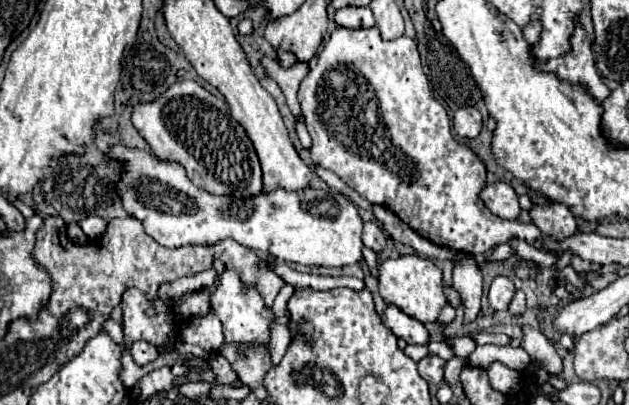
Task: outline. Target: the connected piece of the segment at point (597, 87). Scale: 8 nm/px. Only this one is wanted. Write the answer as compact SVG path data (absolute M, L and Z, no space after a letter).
M576 23L576 29L572 33L570 39L570 53L558 57L558 59L550 59L546 63L538 63L540 71L550 71L556 73L560 79L570 81L570 83L586 83L588 91L596 97L596 101L604 101L610 97L610 89L602 83L598 71L594 71L594 57L590 51L590 41L586 37L586 31L582 27L582 23Z

